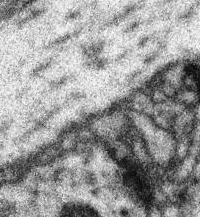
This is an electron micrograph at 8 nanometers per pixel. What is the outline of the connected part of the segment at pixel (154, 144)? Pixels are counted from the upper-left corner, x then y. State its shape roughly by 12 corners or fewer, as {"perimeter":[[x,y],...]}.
{"perimeter":[[130,104],[120,111],[142,133],[155,163],[170,170],[178,141],[172,129],[160,127]]}

